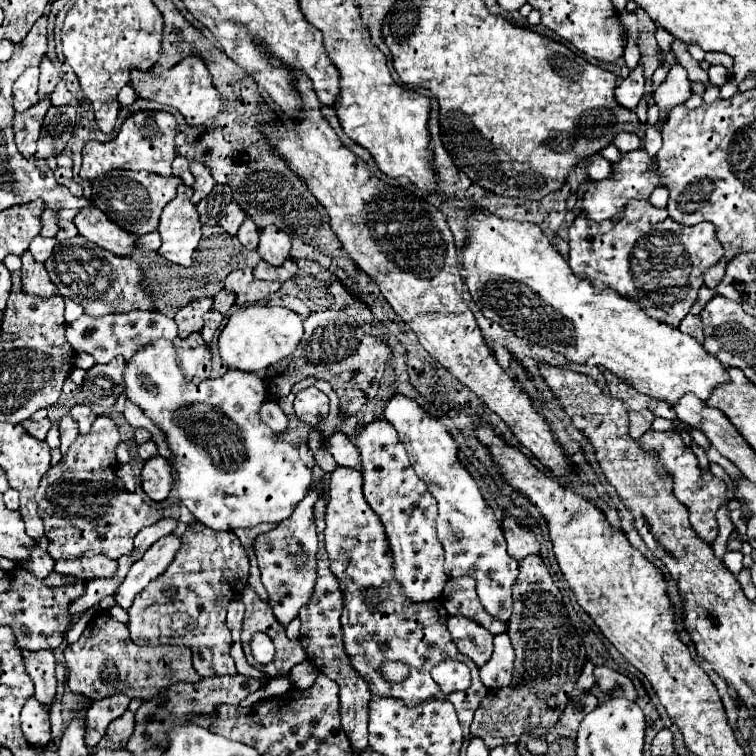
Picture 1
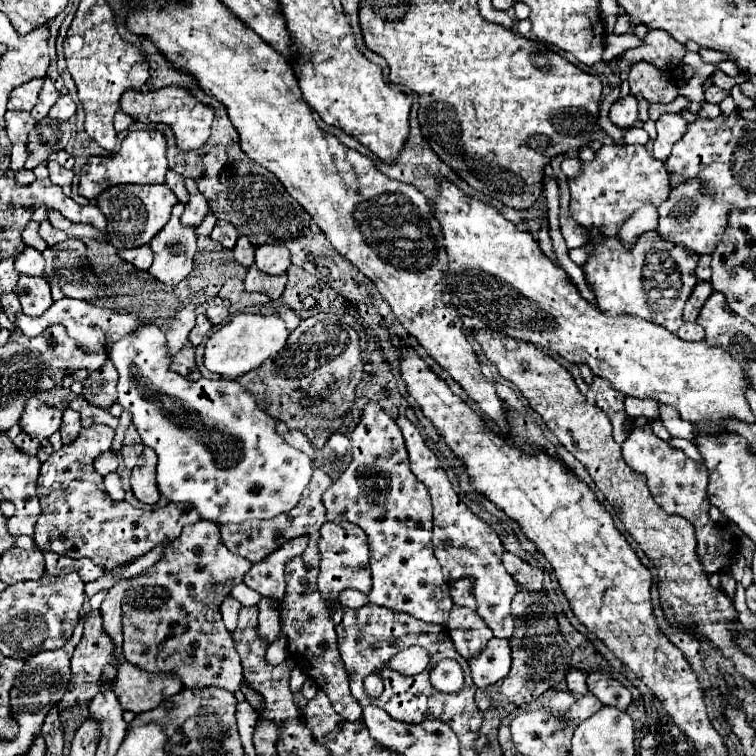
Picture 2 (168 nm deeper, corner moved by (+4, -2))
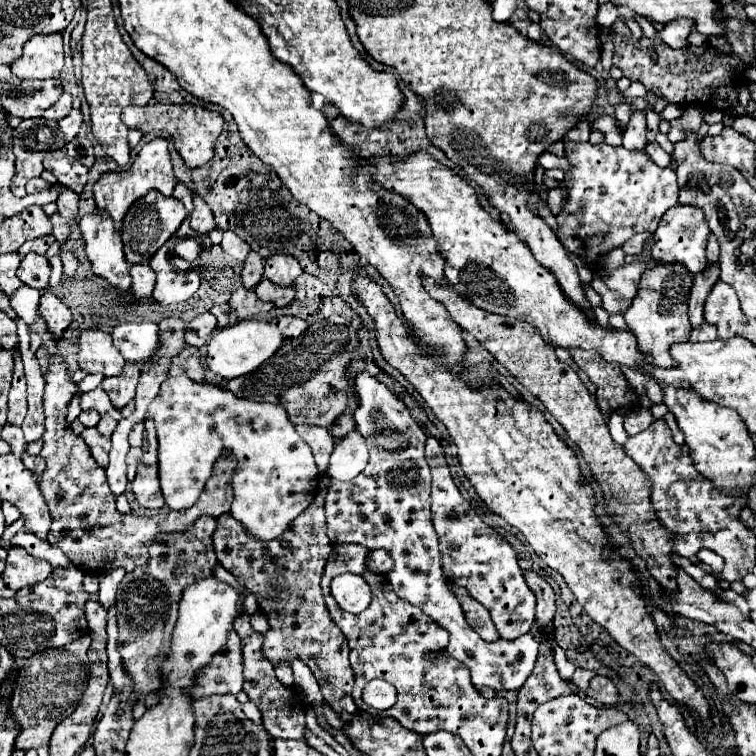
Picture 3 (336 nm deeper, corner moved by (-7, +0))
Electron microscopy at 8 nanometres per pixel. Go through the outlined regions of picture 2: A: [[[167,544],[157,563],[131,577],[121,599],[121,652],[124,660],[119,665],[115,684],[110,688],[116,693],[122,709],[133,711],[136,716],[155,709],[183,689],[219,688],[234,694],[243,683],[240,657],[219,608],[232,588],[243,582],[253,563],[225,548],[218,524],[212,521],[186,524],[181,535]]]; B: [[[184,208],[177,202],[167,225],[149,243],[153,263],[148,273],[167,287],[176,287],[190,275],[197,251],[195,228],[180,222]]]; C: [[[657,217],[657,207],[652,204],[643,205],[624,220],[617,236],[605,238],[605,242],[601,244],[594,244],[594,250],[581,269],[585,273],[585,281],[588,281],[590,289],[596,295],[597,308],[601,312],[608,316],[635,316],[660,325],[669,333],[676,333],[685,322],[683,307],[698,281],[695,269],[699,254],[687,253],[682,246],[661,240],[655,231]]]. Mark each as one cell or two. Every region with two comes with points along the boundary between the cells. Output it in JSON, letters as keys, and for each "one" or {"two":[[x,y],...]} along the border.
{"A":{"two":[[124,660],[143,671],[153,674],[173,675],[183,688]]},"B":"one","C":{"two":[[654,230],[644,233],[630,248],[621,244],[616,239],[617,236]]}}

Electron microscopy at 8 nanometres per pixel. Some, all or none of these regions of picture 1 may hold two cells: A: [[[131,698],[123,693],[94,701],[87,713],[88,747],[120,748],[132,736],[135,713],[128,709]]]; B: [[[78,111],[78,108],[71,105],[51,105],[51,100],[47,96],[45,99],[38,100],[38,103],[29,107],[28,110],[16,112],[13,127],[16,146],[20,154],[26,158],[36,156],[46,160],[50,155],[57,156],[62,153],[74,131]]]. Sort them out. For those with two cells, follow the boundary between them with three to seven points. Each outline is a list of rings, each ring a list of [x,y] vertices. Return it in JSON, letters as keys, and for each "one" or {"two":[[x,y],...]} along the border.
{"A":{"two":[[127,709],[107,725],[105,732],[96,744],[97,746]]},"B":{"two":[[51,105],[42,119],[40,132],[36,139],[35,155]]}}

